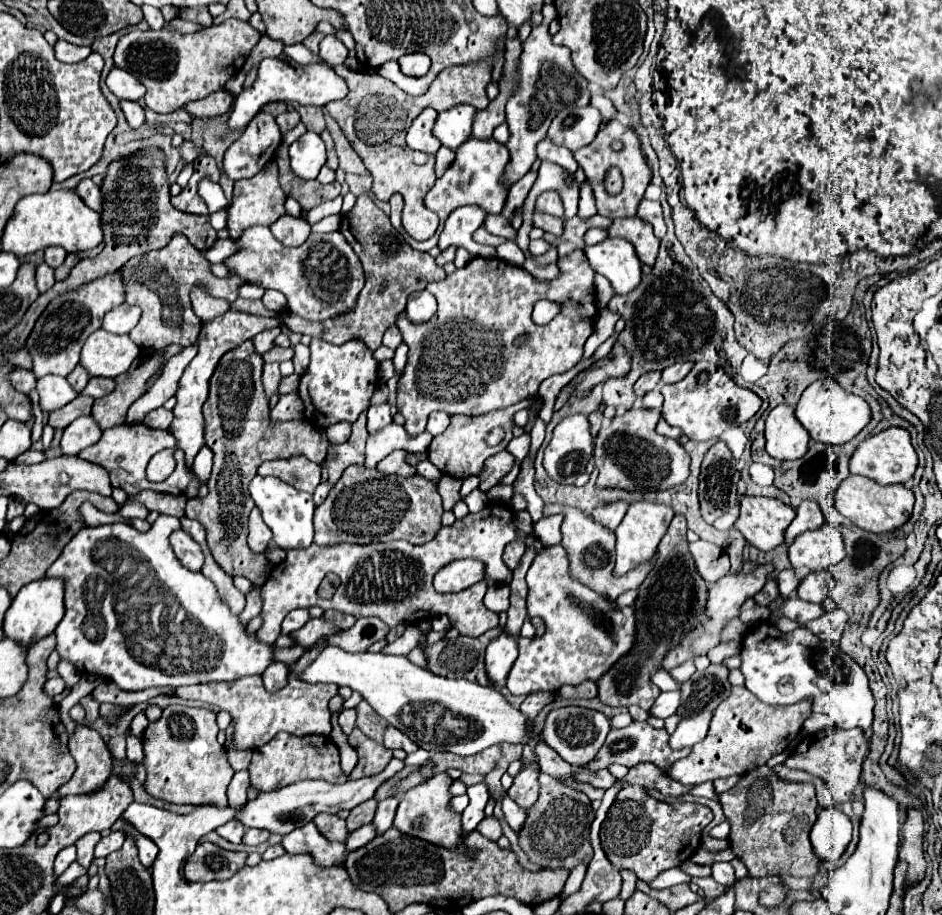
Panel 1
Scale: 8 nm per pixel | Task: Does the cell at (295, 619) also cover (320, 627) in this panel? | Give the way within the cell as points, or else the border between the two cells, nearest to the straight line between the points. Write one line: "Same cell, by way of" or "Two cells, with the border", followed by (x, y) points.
Two cells, with the border (289, 635), (293, 631), (301, 629), (301, 627), (303, 627), (303, 625), (305, 625), (305, 623), (309, 621), (310, 618)

